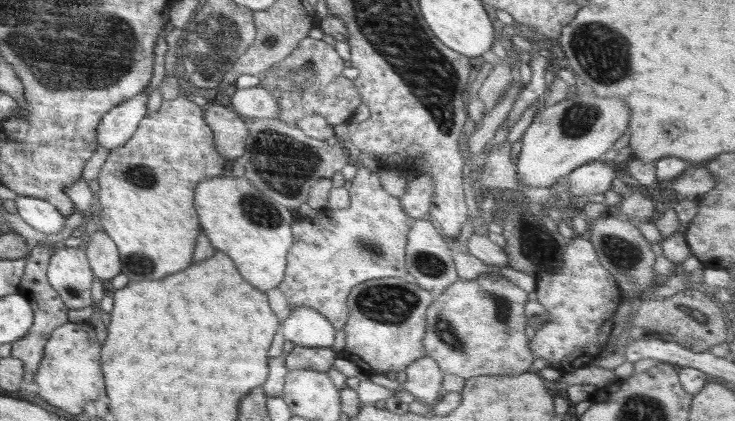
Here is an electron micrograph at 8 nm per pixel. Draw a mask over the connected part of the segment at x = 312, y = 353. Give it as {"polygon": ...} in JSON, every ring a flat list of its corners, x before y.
{"polygon":[[295,347,285,357,285,367,288,372,291,370,316,370,328,372,334,364,338,352,331,347]]}

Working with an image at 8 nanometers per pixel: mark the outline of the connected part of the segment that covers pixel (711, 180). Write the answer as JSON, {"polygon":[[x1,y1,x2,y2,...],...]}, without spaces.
{"polygon":[[694,168,680,174,680,177,670,180,666,184,660,183,663,187,670,187,677,194,678,200,696,198,703,195,716,186,716,177,704,168]]}

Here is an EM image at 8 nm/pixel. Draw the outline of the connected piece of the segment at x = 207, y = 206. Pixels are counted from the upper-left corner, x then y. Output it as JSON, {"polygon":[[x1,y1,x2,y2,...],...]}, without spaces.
{"polygon":[[245,177,208,178,196,185,194,206,202,230,216,251,229,256,246,282,263,293,282,283,289,248,294,242,291,224,293,216,260,192]]}

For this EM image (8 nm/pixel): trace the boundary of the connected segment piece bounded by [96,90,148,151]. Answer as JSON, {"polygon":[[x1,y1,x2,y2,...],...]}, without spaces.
{"polygon":[[144,90,109,110,98,125,97,146,108,151,122,147,145,117,146,102,148,95]]}

